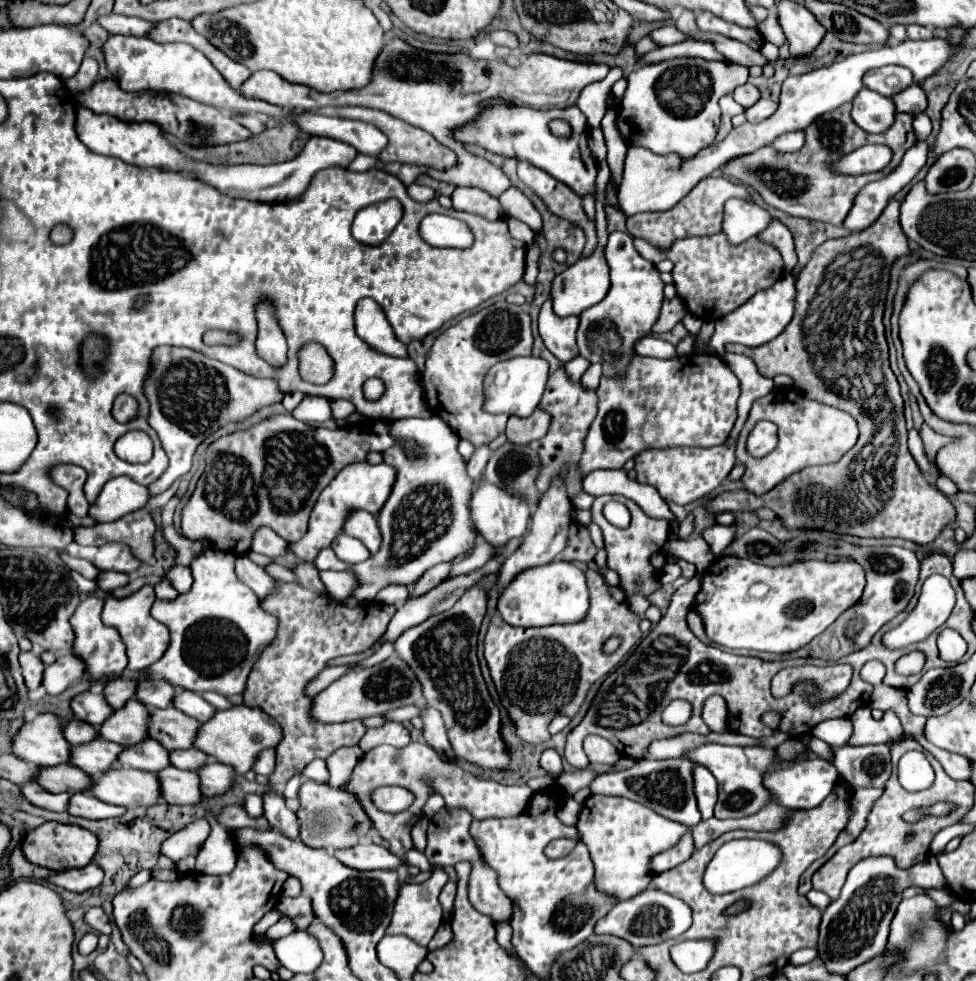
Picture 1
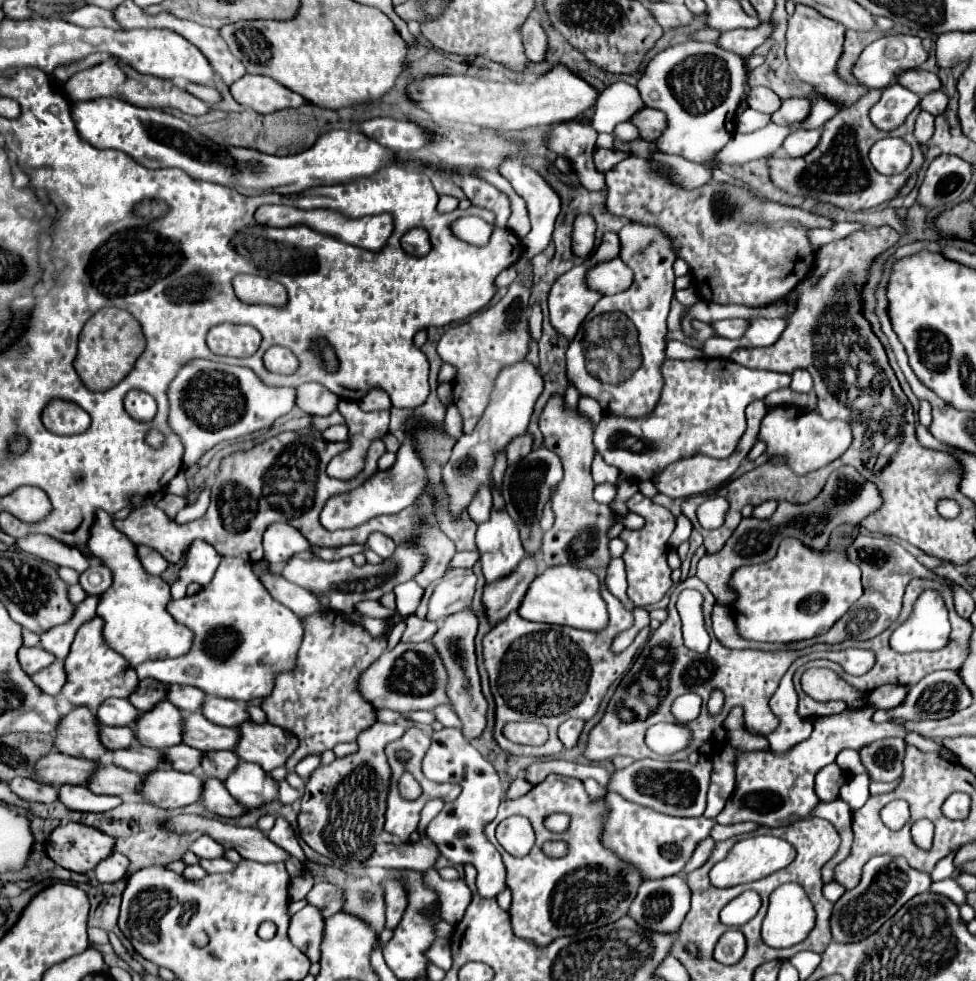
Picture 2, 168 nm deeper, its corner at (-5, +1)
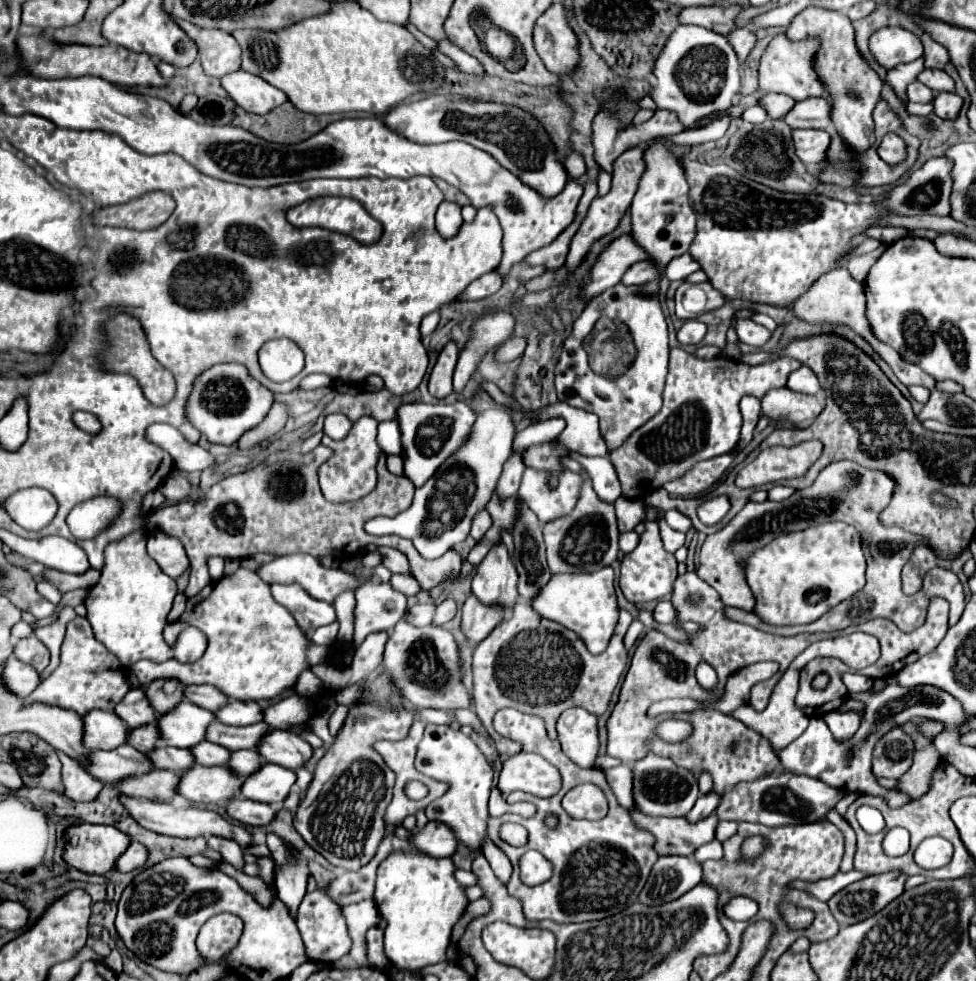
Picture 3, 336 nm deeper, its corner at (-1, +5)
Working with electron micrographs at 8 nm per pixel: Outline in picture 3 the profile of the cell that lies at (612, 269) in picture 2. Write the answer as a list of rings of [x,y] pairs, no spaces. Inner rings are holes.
[[[639,261],[635,265],[631,265],[625,275],[623,275],[623,285],[643,285],[645,281],[651,281],[653,277],[657,277],[657,269],[653,263],[649,261]]]

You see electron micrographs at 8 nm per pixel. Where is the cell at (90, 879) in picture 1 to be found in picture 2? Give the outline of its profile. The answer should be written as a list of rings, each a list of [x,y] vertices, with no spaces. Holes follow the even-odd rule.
[[[115,851],[97,865],[93,877],[99,883],[115,883],[127,875],[127,869],[129,869],[129,859]]]

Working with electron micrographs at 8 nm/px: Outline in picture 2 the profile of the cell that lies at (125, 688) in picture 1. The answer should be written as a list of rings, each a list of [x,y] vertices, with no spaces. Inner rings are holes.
[[[145,679],[139,681],[139,687],[133,691],[129,701],[139,709],[139,711],[151,711],[159,701],[167,697],[167,685],[157,681],[157,679]]]

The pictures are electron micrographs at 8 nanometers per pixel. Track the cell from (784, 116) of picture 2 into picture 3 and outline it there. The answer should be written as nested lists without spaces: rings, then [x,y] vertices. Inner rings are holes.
[[[811,97],[797,101],[795,107],[783,117],[791,129],[827,129],[829,127],[829,101],[823,97]]]

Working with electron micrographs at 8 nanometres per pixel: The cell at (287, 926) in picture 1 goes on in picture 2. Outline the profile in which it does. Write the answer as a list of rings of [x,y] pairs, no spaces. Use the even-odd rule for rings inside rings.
[[[305,905],[291,917],[289,937],[313,963],[319,963],[321,943],[325,937],[325,921],[321,909],[315,905]]]

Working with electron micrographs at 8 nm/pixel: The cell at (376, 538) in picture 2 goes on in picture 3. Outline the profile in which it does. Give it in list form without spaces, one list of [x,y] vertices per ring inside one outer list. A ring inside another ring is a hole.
[[[377,547],[377,551],[381,553],[381,559],[383,559],[383,565],[391,571],[391,573],[409,573],[409,563],[407,563],[407,557],[393,549],[393,547]]]

